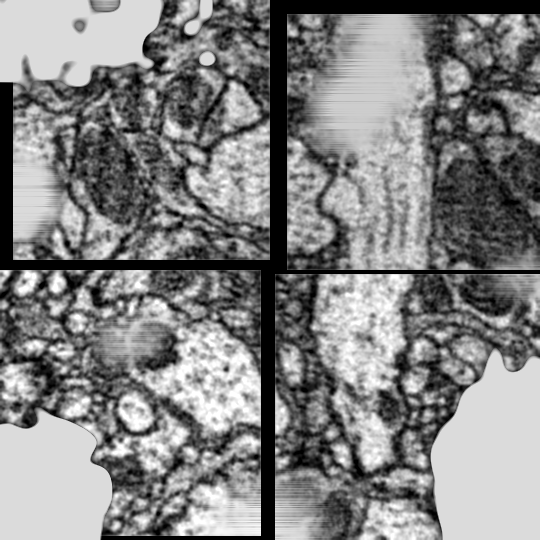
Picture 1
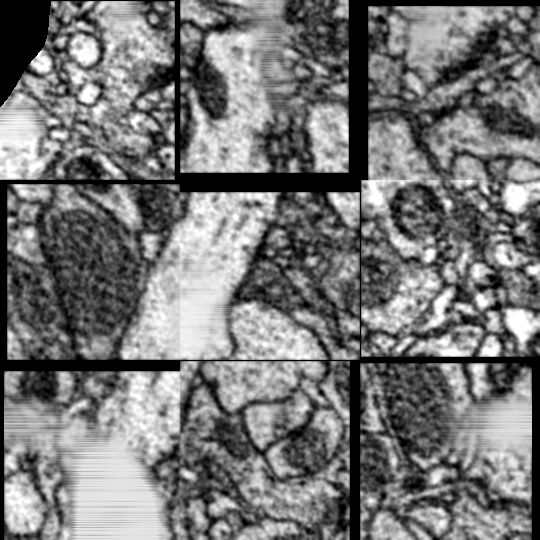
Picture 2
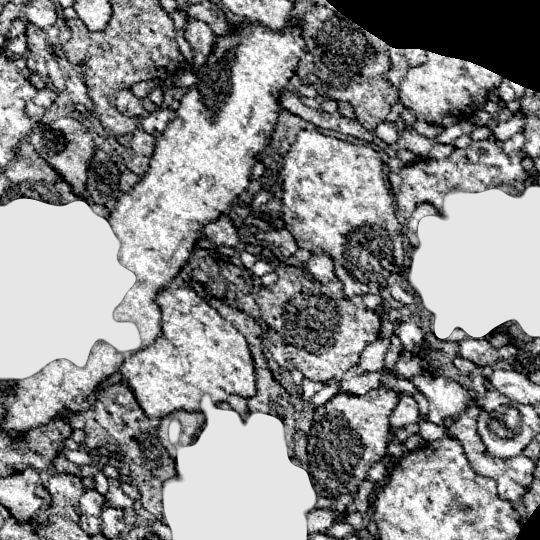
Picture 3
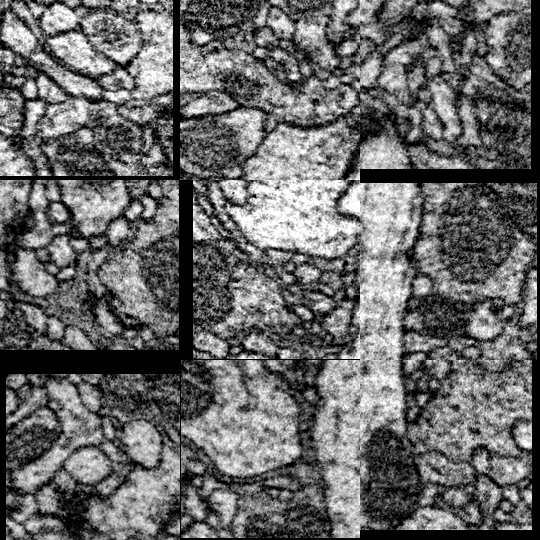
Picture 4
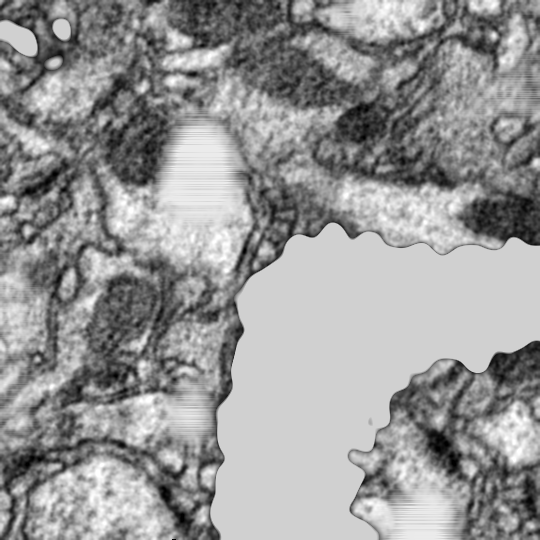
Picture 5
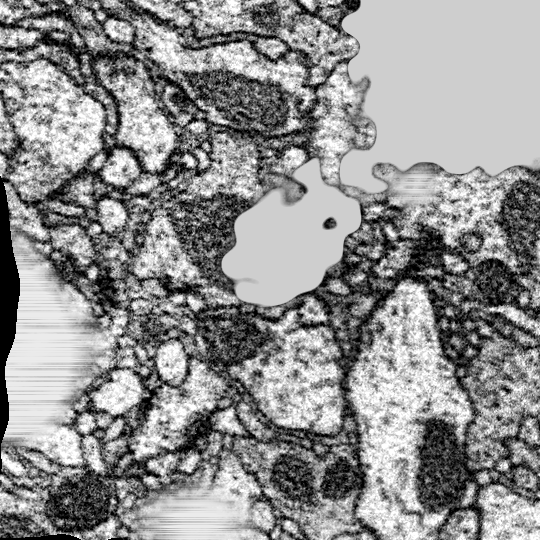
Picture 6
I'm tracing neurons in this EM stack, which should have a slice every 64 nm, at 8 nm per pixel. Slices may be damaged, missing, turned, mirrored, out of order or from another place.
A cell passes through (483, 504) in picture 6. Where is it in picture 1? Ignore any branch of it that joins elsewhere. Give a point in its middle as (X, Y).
(402, 526)

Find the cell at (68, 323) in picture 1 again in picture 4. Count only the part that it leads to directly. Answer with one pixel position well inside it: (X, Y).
(107, 319)

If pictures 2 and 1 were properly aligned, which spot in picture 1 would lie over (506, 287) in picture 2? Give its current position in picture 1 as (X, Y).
(55, 314)

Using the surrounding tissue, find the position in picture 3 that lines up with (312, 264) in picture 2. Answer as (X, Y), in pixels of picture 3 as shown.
(259, 272)

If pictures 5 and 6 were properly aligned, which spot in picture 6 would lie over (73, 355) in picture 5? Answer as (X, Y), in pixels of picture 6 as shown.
(199, 65)

